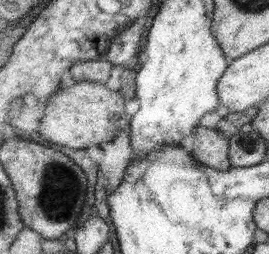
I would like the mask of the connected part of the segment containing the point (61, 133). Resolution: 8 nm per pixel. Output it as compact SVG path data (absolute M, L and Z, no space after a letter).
M77 81L71 87L58 88L44 106L39 133L47 142L73 150L87 150L109 143L129 124L124 111L124 97L105 84L94 81Z

